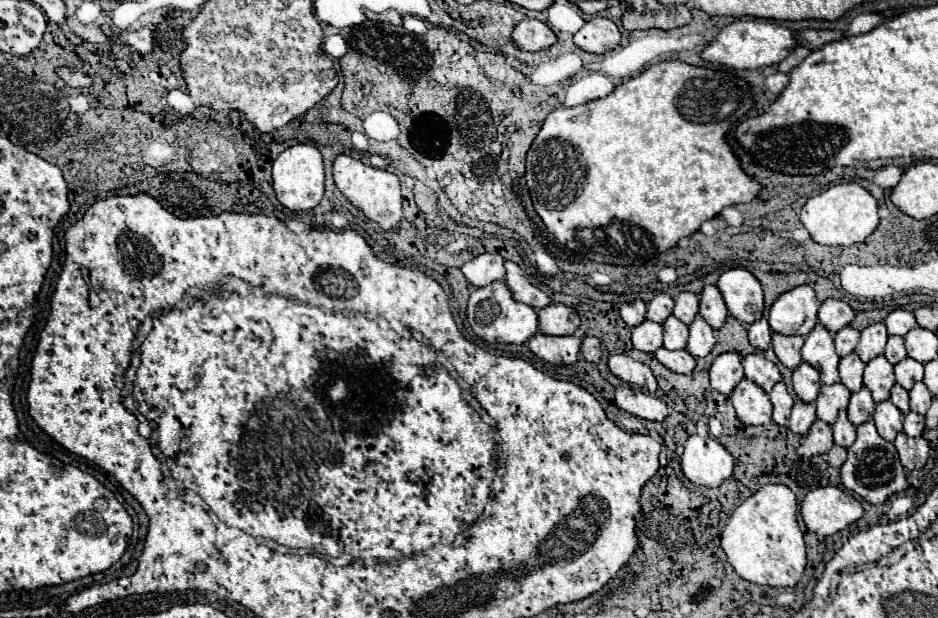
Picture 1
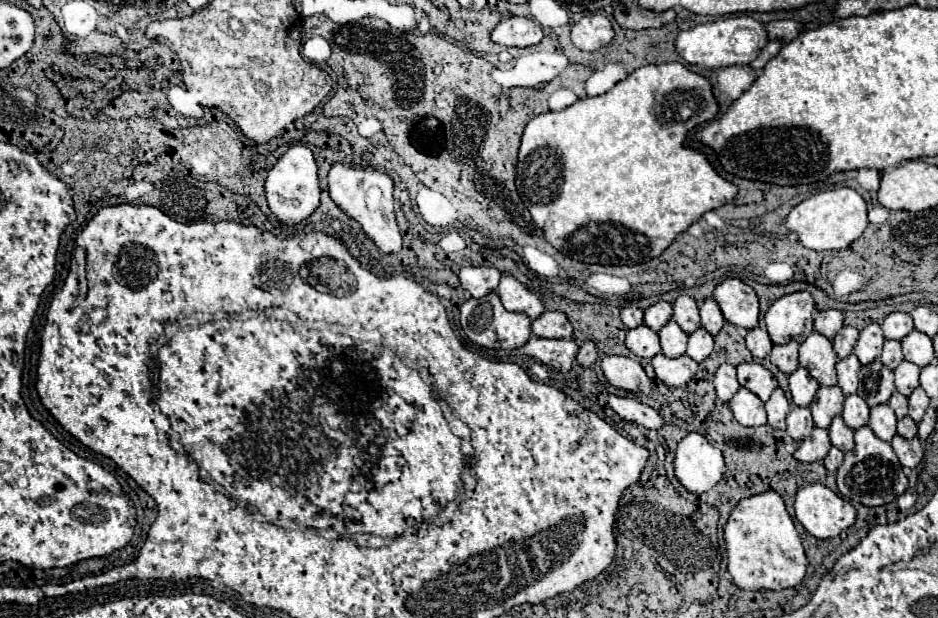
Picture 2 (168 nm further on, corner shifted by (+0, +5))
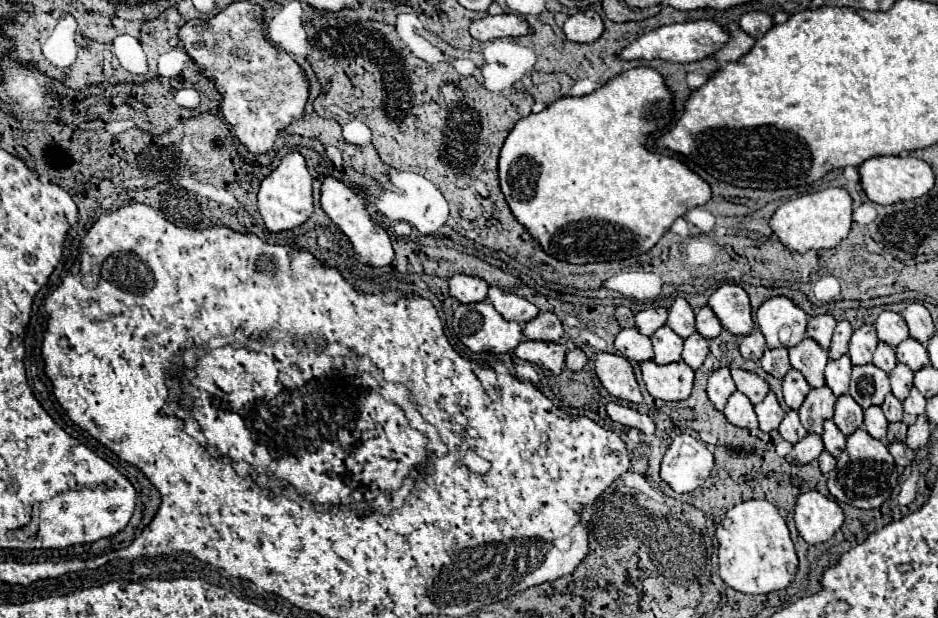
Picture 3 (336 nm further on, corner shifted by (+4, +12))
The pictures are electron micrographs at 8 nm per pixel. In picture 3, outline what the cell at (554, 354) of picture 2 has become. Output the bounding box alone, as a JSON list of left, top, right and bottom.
[515,340,567,374]

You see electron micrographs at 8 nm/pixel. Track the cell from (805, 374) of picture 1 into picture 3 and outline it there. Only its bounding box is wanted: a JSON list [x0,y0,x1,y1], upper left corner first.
[783,370,811,410]

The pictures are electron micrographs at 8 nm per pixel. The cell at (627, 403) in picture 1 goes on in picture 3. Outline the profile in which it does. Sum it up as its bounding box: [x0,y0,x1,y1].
[607,402,655,434]

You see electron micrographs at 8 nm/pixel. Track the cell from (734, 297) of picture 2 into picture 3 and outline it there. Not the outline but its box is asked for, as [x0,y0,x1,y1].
[709,284,753,336]

